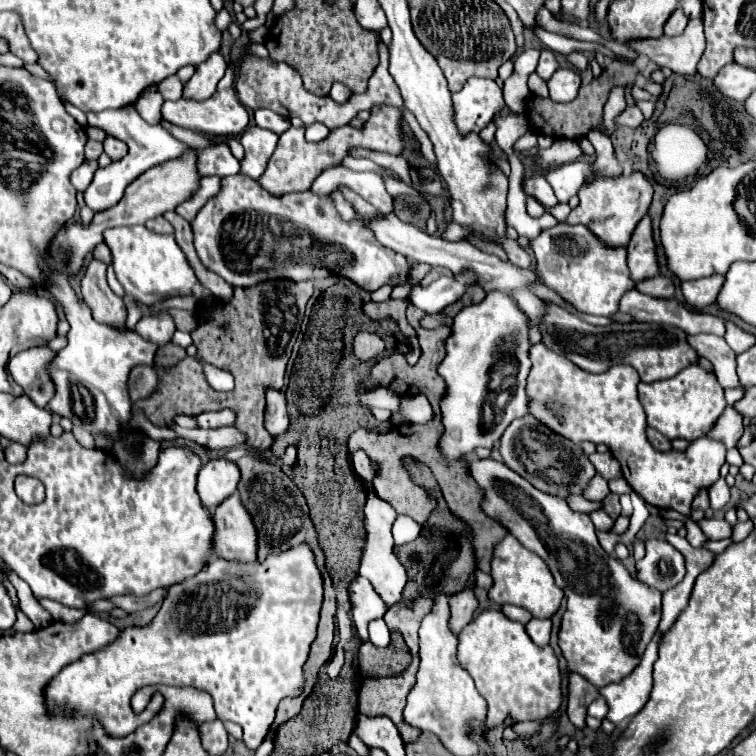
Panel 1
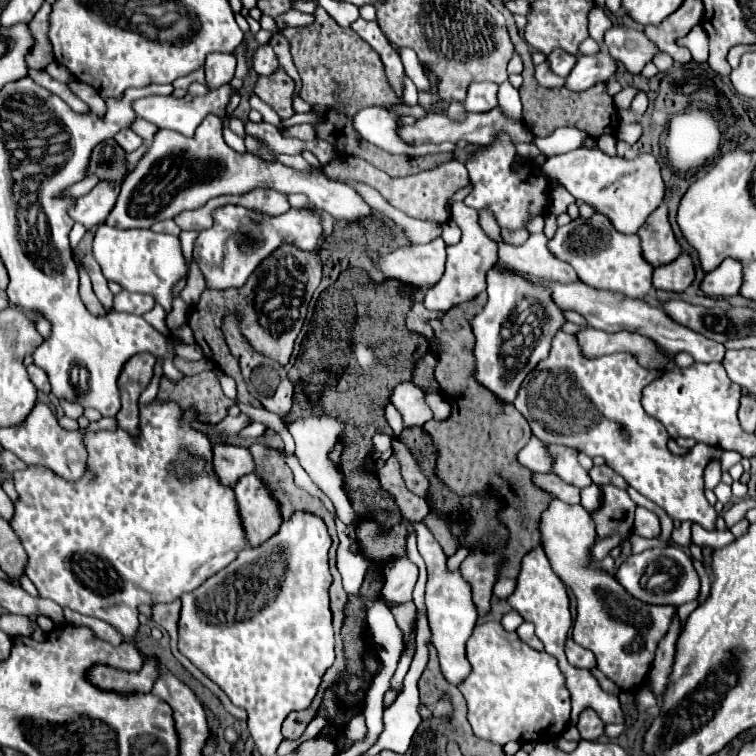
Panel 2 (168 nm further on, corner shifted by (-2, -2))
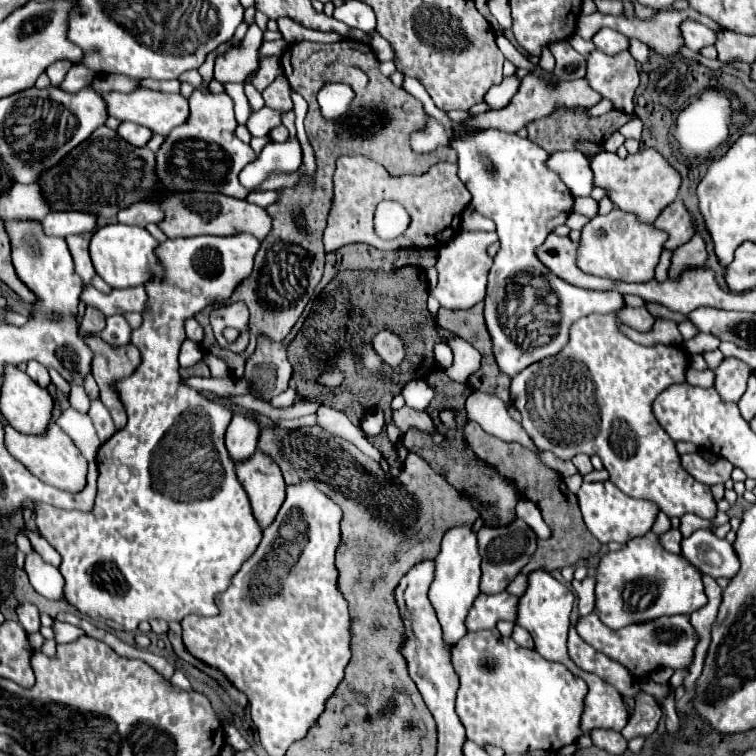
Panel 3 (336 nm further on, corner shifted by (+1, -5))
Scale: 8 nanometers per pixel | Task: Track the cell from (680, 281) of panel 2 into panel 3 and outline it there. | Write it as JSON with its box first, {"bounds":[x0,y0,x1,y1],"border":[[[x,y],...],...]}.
{"bounds":[669,235,707,279],"border":[[[693,235],[689,243],[675,249],[671,267],[669,267],[669,279],[679,279],[687,269],[703,267],[705,259],[707,259],[707,253],[705,253],[703,239],[699,235]]]}

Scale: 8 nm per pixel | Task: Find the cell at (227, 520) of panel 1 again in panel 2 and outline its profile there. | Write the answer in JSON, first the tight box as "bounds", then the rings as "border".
{"bounds":[234,472,282,546],"border":[[[250,472],[236,482],[234,492],[248,542],[258,546],[274,536],[282,524],[282,514],[278,500],[270,494],[264,480]]]}

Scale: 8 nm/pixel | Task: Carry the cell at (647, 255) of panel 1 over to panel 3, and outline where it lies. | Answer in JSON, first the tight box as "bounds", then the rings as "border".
{"bounds":[653,199,693,251],"border":[[[675,199],[671,205],[667,205],[661,215],[655,219],[653,223],[657,229],[663,229],[665,233],[669,233],[667,241],[665,241],[665,249],[673,251],[679,245],[687,243],[693,237],[693,223],[691,223],[691,215],[687,213],[687,209],[683,207],[681,199]]]}

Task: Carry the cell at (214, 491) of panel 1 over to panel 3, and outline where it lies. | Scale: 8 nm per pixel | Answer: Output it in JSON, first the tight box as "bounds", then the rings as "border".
{"bounds":[225,413,259,463],"border":[[[247,413],[233,415],[225,433],[225,445],[227,451],[231,453],[231,459],[239,463],[245,461],[245,457],[251,457],[251,453],[255,453],[257,449],[257,437],[259,427],[251,415]]]}

